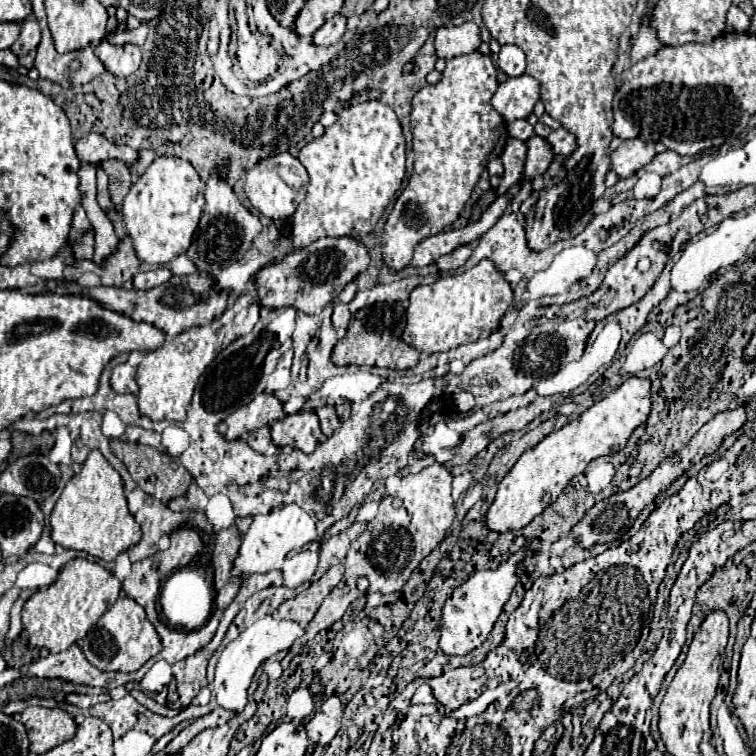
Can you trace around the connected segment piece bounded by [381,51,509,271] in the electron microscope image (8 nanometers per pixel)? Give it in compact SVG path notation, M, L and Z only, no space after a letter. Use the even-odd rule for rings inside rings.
M473 51L449 59L441 75L439 83L425 85L413 97L411 133L415 167L385 221L381 237L383 263L391 271L405 269L413 249L425 237L451 227L487 163L501 153L509 139L503 117L489 103L497 89L497 71L489 55Z

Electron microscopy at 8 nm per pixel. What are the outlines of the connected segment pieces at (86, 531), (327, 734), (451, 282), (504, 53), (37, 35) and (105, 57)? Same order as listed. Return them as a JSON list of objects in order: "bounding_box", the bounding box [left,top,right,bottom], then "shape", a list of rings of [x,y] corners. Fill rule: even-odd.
[{"bounding_box":[51,451,141,561],"shape":[[[91,451],[81,471],[65,485],[51,513],[51,527],[51,539],[55,545],[85,551],[103,561],[113,561],[121,551],[139,543],[141,527],[127,509],[123,479],[101,451]]]},{"bounding_box":[307,697,343,745],"shape":[[[329,697],[311,717],[307,727],[307,737],[317,745],[327,745],[337,731],[341,729],[343,719],[343,705],[337,697]]]},{"bounding_box":[403,259,513,353],"shape":[[[489,259],[479,261],[473,269],[461,275],[441,277],[431,285],[413,289],[409,297],[411,305],[407,309],[407,327],[403,331],[403,341],[421,353],[441,353],[463,343],[477,341],[499,327],[501,317],[513,303],[513,289],[505,281],[503,273]]]},{"bounding_box":[497,45,525,77],"shape":[[[503,45],[499,51],[497,65],[509,77],[519,77],[525,71],[525,53],[517,45]]]},{"bounding_box":[11,19,41,57],"shape":[[[27,19],[23,25],[21,25],[21,35],[19,39],[11,45],[11,51],[17,55],[17,57],[23,57],[27,55],[31,49],[35,49],[41,41],[41,29],[39,29],[39,23],[37,19]]]},{"bounding_box":[95,41,141,77],"shape":[[[101,41],[101,45],[95,47],[95,55],[103,61],[107,71],[111,71],[117,77],[127,77],[135,73],[141,63],[141,49],[131,43],[113,45],[113,43]]]}]

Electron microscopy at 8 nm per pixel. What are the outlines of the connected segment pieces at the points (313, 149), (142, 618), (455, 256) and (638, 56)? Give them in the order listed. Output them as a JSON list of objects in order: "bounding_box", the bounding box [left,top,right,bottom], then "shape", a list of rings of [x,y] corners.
[{"bounding_box":[293,101,405,249],"shape":[[[379,101],[351,105],[339,115],[339,121],[335,125],[325,129],[323,137],[313,139],[309,145],[301,149],[299,161],[305,165],[311,183],[307,189],[307,197],[293,213],[293,245],[301,249],[321,237],[351,237],[361,241],[365,235],[373,231],[385,207],[389,205],[389,201],[395,197],[395,193],[403,183],[405,137],[401,131],[401,123],[395,111]]]},{"bounding_box":[79,597,161,671],"shape":[[[121,597],[97,623],[89,629],[83,643],[79,641],[81,651],[87,661],[101,671],[137,671],[147,659],[161,651],[161,639],[151,621],[145,615],[145,609],[135,603],[131,597]]]},{"bounding_box":[435,245,473,273],"shape":[[[473,245],[457,247],[455,251],[451,251],[451,253],[443,255],[443,257],[439,257],[439,259],[435,261],[435,265],[437,265],[437,269],[439,269],[441,273],[449,273],[449,271],[453,271],[453,269],[465,265],[465,261],[469,259],[471,251],[473,251]]]},{"bounding_box":[631,25,661,63],"shape":[[[641,25],[641,31],[639,31],[639,37],[631,49],[631,63],[637,63],[649,55],[655,55],[655,51],[661,49],[661,43],[657,39],[657,33],[655,29],[647,27],[647,25]]]}]

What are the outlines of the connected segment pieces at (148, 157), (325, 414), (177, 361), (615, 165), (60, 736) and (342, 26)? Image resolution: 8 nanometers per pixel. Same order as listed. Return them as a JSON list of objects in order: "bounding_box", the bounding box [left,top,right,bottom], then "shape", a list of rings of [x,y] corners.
[{"bounding_box":[131,149,159,173],"shape":[[[143,149],[143,151],[139,151],[139,159],[137,159],[137,163],[133,163],[131,165],[131,169],[135,171],[135,173],[143,173],[149,165],[151,165],[151,161],[155,161],[159,155],[155,153],[155,151],[149,151],[149,149]]]},{"bounding_box":[317,407,341,437],"shape":[[[321,407],[321,409],[317,409],[317,415],[319,415],[319,421],[321,421],[321,429],[327,437],[331,437],[341,427],[341,421],[339,421],[333,407]]]},{"bounding_box":[137,277,261,421],"shape":[[[251,277],[237,301],[219,319],[205,327],[193,327],[187,333],[181,333],[173,341],[165,343],[161,349],[149,351],[137,367],[139,411],[153,421],[183,421],[201,373],[237,337],[251,333],[259,321],[259,309],[261,307],[255,293],[255,281]]]},{"bounding_box":[611,139,657,177],"shape":[[[627,139],[611,153],[611,161],[613,161],[611,169],[619,177],[631,177],[641,167],[651,163],[655,155],[657,155],[655,143],[651,143],[651,141],[647,143],[641,139]]]},{"bounding_box":[21,707,77,755],"shape":[[[27,707],[21,715],[21,723],[25,725],[31,741],[29,749],[37,755],[73,739],[77,729],[73,717],[59,707]]]},{"bounding_box":[313,13,347,47],"shape":[[[339,13],[333,19],[325,21],[325,25],[313,35],[313,43],[315,45],[321,45],[321,47],[333,45],[333,43],[337,43],[343,37],[345,31],[347,31],[347,17],[343,17]]]}]

